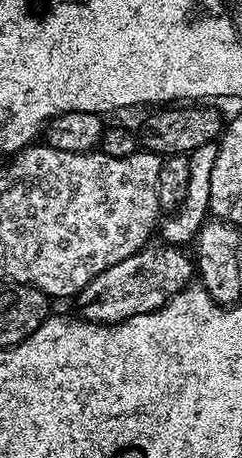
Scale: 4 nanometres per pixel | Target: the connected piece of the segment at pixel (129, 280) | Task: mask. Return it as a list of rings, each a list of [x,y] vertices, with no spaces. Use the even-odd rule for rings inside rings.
[[[146,246],[124,258],[124,262],[116,262],[116,266],[108,266],[108,270],[96,274],[96,278],[92,278],[92,282],[77,294],[77,315],[83,320],[91,320],[93,324],[119,324],[136,314],[148,314],[164,307],[195,279],[196,264],[191,253],[181,247],[161,247]]]

